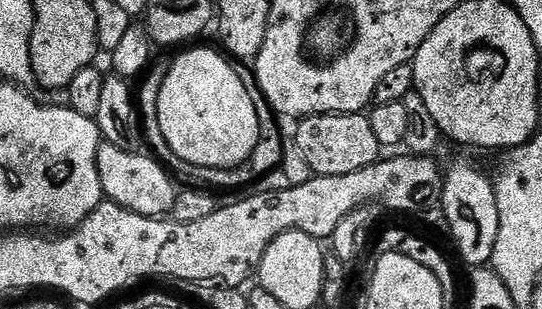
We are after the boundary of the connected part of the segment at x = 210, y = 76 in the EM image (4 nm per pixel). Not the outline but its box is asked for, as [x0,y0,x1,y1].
[158,47,264,168]

